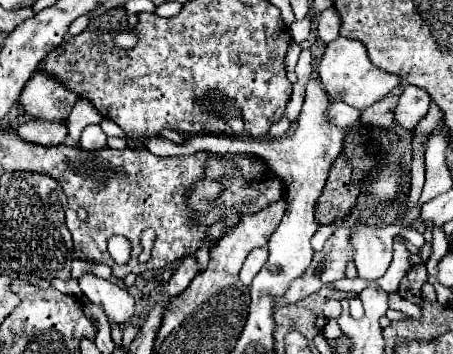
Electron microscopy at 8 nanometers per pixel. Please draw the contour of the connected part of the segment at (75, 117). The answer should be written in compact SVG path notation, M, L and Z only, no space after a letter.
M78 99L76 101L76 105L74 105L74 109L72 109L72 113L70 113L70 117L68 117L68 133L70 133L70 137L78 143L78 139L80 139L80 133L82 133L82 129L86 127L86 125L90 125L90 123L94 123L94 121L102 121L102 117L96 117L94 115L96 113L96 109L92 109L92 105L88 105L88 101L84 101L84 99Z

